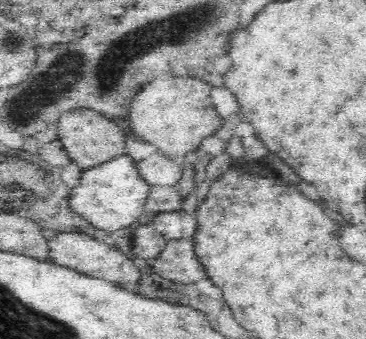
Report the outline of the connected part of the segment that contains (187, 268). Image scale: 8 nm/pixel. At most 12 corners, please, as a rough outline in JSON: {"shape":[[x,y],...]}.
{"shape":[[194,238],[168,240],[153,261],[159,276],[178,283],[207,279]]}

